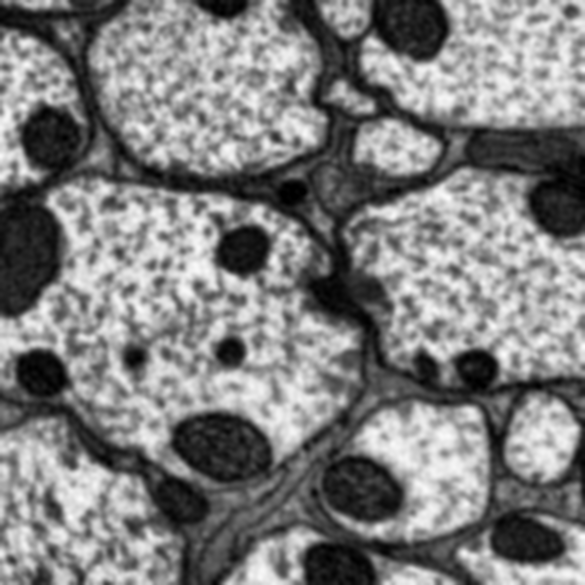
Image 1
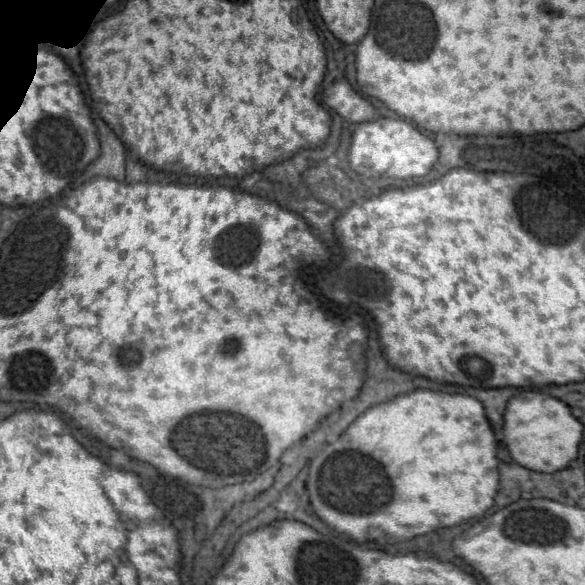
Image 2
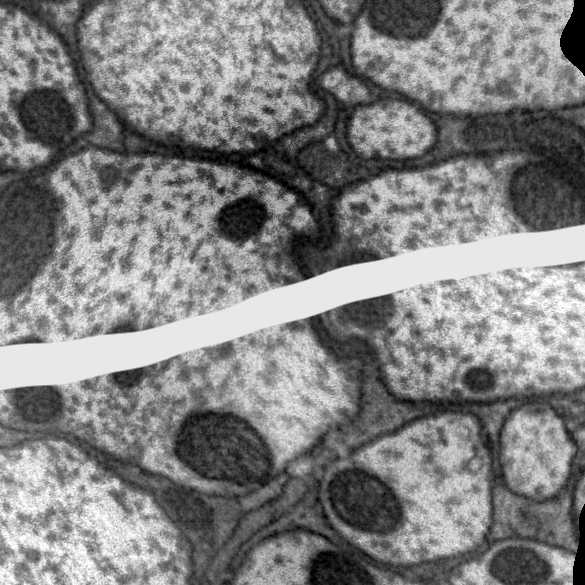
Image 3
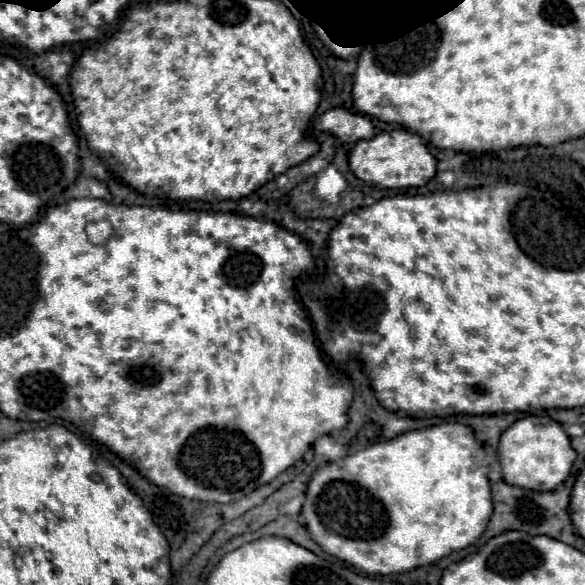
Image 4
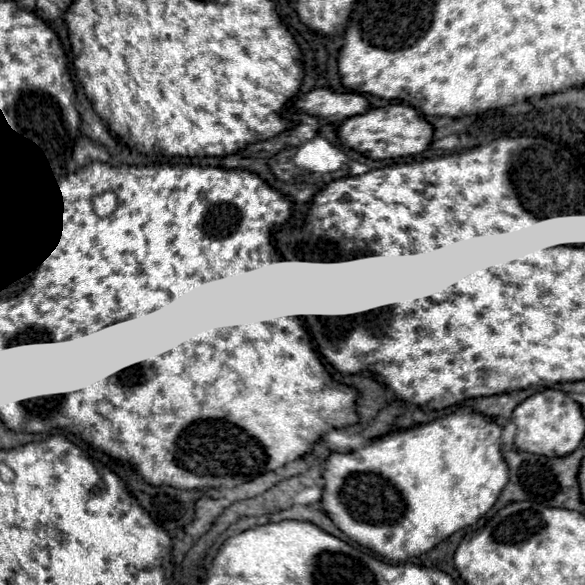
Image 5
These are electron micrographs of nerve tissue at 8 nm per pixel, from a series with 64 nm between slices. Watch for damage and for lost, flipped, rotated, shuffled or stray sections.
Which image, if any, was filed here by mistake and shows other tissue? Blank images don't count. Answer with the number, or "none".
none

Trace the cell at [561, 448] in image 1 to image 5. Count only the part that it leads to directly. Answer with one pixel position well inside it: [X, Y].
[548, 424]

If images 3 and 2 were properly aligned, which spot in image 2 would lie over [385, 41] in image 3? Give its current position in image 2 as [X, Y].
[384, 60]

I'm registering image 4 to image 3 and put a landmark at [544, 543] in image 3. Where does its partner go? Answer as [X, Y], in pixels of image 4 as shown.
[542, 536]

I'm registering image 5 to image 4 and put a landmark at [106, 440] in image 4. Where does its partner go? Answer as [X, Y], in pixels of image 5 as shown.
[104, 448]

